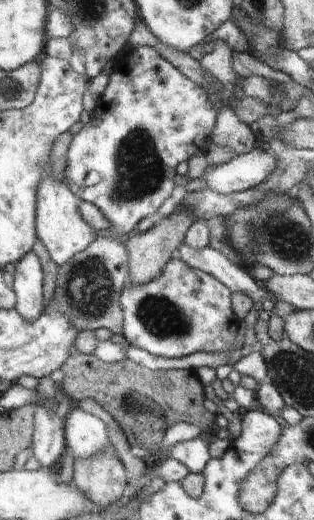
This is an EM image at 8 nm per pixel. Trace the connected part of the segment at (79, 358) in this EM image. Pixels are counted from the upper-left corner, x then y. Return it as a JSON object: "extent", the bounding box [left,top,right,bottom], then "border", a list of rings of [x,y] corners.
{"extent":[39,347,218,451],"border":[[[71,347],[69,358],[61,368],[65,378],[57,384],[51,377],[39,379],[39,389],[44,395],[53,397],[58,386],[63,394],[73,399],[74,405],[84,398],[95,399],[115,422],[122,427],[131,446],[140,446],[148,451],[159,449],[166,430],[177,422],[185,421],[207,430],[218,413],[211,413],[203,407],[205,400],[203,384],[194,369],[148,369],[139,363],[123,359],[114,364],[103,362],[94,354],[83,354],[77,347]]]}

